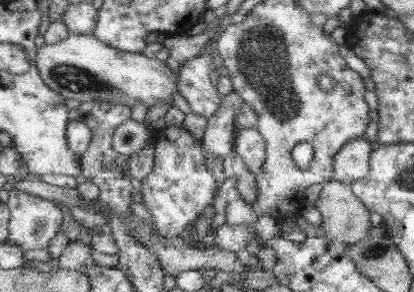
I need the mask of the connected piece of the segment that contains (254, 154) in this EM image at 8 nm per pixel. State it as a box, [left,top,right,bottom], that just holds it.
[232,127,264,176]

